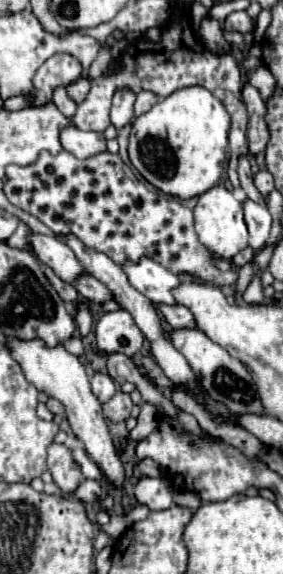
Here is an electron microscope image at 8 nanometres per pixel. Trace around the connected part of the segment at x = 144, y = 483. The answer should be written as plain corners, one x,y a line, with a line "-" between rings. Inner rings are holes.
140,478
134,488
136,500
150,510
166,510
172,506
172,484
168,478

